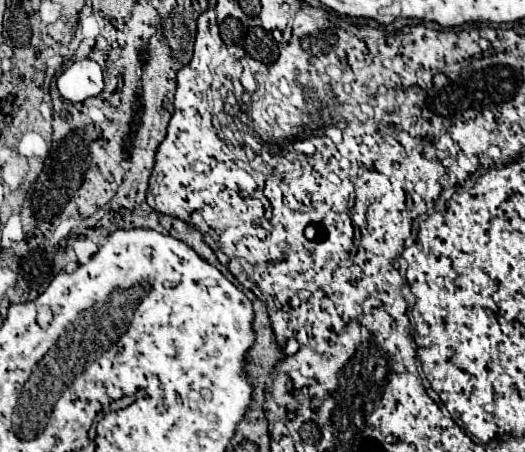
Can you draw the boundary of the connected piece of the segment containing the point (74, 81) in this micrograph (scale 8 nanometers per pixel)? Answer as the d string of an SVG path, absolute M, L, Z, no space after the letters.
M82 59L76 61L70 69L66 69L58 77L58 89L60 95L72 103L80 103L88 97L100 95L104 87L102 81L102 69L96 61L92 59Z

